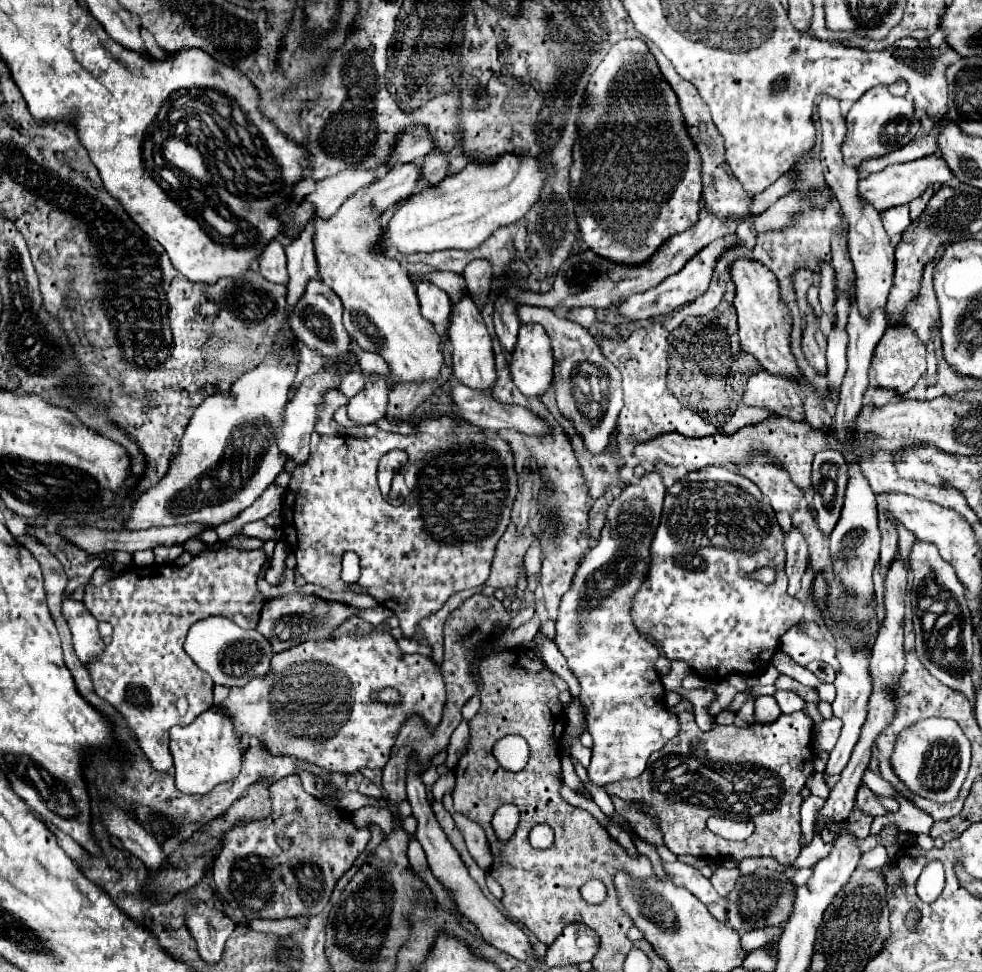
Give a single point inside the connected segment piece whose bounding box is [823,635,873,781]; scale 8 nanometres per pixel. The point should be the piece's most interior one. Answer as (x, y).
(853, 684)

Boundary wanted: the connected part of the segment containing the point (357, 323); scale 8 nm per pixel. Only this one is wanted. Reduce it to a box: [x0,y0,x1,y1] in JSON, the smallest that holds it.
[281,163,443,383]

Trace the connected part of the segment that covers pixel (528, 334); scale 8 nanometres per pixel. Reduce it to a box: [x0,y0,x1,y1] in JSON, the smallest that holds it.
[511,325,555,397]

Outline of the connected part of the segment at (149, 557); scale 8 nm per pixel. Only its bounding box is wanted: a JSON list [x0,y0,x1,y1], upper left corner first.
[133,550,155,567]

